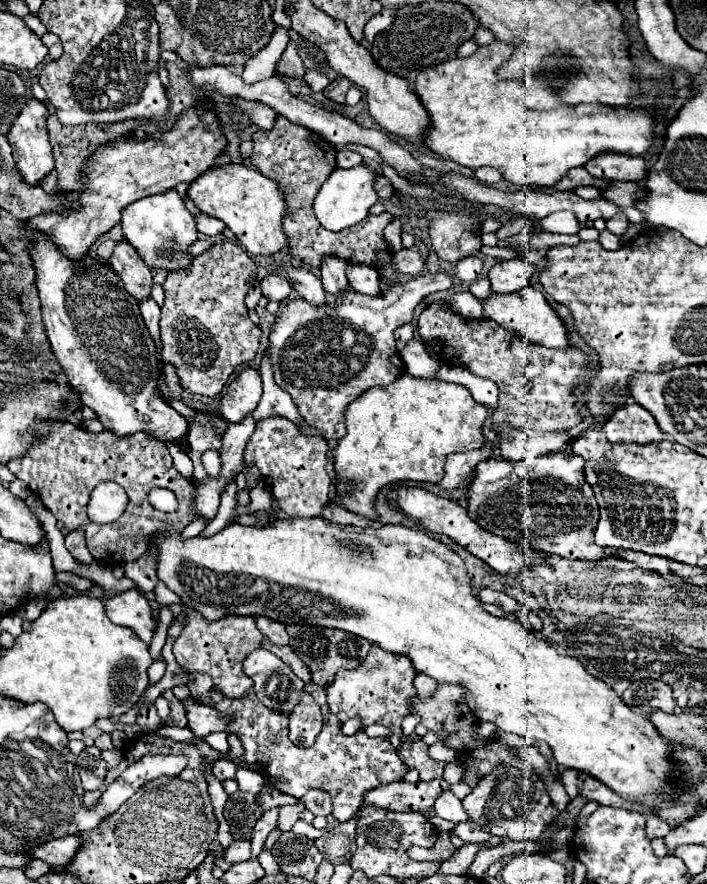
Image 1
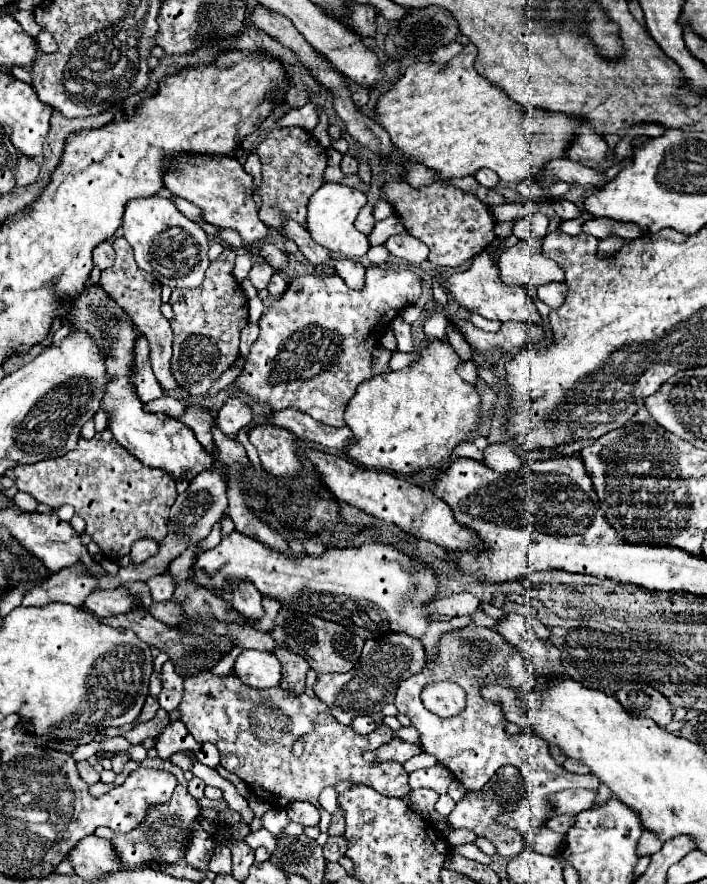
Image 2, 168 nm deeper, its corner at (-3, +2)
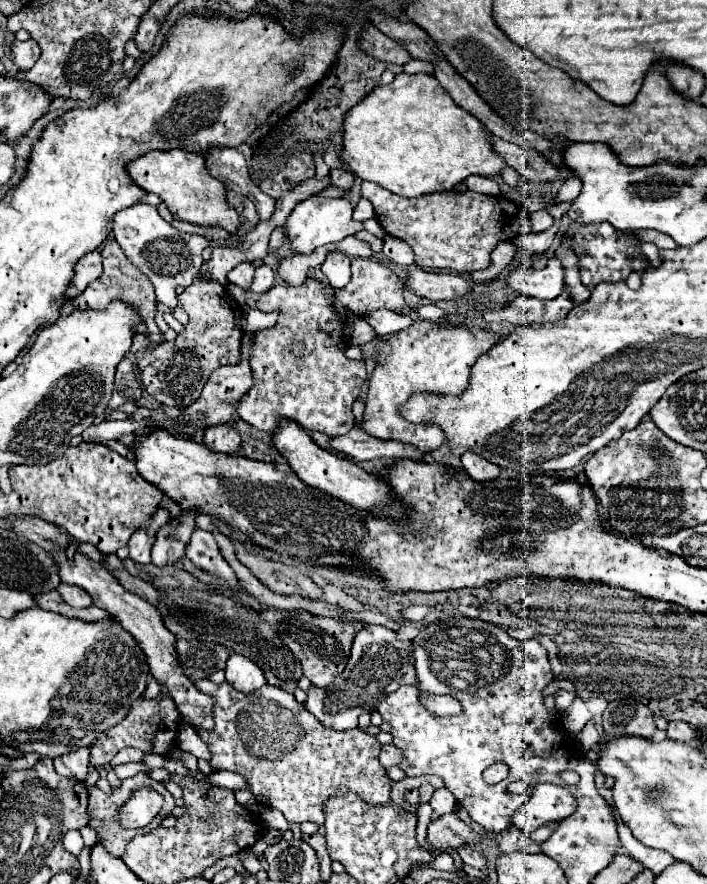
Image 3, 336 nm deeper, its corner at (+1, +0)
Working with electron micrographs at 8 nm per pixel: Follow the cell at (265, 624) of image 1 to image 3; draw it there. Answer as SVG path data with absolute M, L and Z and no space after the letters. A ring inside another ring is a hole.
M196 528L190 542L186 544L186 556L202 570L206 570L208 574L228 582L230 586L238 584L238 578L234 574L234 570L230 568L230 564L222 558L220 548L212 536L212 532L200 530Z

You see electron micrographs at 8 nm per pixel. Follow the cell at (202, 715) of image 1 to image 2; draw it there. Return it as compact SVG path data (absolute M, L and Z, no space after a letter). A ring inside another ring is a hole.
M184 750L184 752L176 752L176 754L172 754L170 760L172 760L174 764L178 764L178 766L184 770L184 774L188 774L190 768L192 768L192 756L194 756L192 750Z

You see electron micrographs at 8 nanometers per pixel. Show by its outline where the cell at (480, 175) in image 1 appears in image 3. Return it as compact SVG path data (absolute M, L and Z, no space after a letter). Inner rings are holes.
M468 176L464 180L464 184L468 186L468 190L480 192L480 194L500 194L498 182L494 178L486 178L486 176Z

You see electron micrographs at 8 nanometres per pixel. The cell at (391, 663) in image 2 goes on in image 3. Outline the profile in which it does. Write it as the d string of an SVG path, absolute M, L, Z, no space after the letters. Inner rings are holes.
M368 626L360 630L352 644L350 660L344 672L326 688L312 686L308 690L308 700L304 706L332 730L350 730L358 726L358 716L362 712L374 712L378 702L400 688L402 684L414 684L414 658L412 658L412 642L404 642L396 636L394 630L384 626Z

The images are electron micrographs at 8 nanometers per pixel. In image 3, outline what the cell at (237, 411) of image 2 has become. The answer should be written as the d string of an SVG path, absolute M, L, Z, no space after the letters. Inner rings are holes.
M222 424L222 426L212 426L204 432L204 446L212 452L220 452L220 454L236 454L238 448L242 444L240 434L236 432L236 428L232 428L230 424Z

